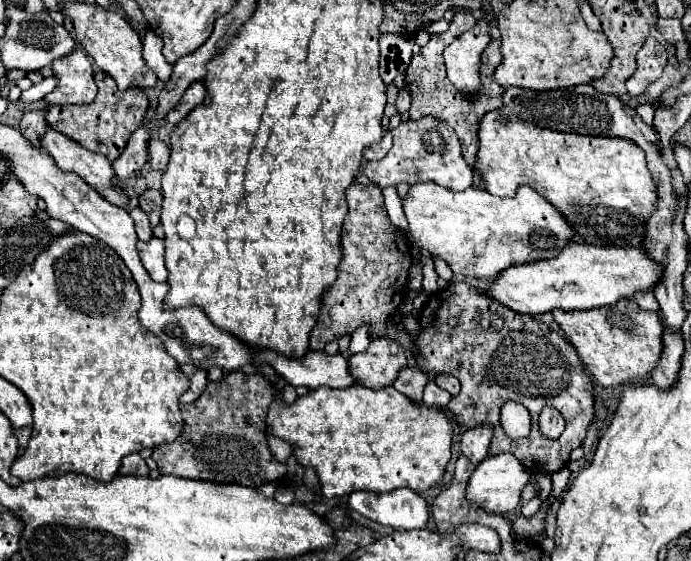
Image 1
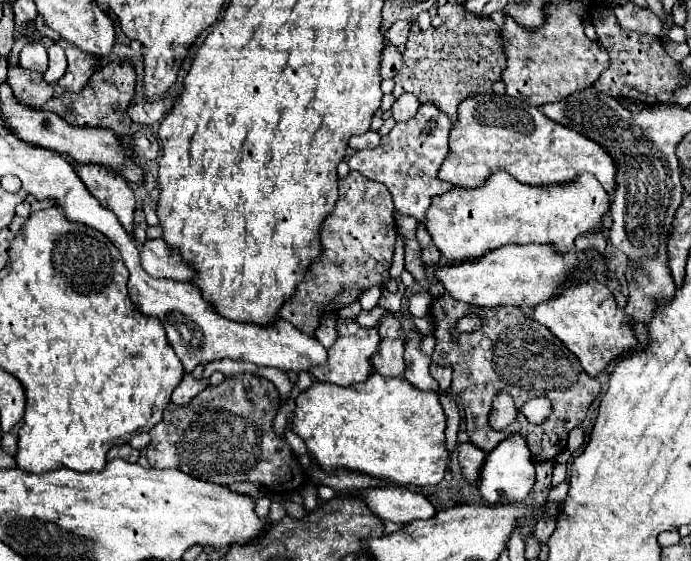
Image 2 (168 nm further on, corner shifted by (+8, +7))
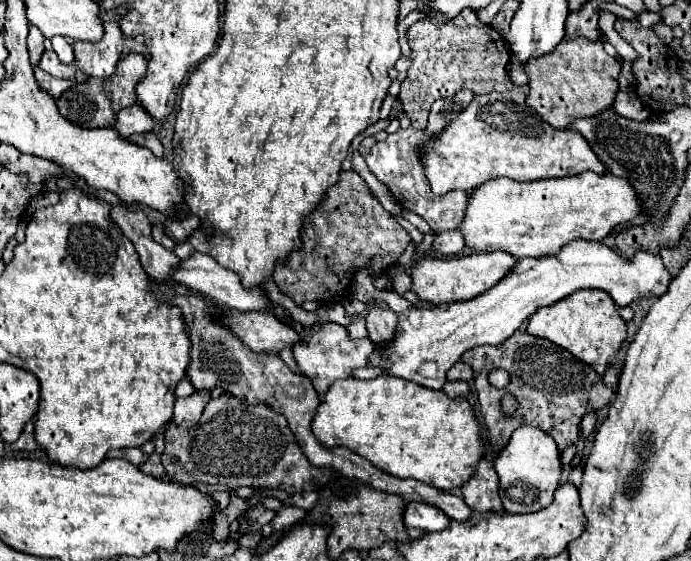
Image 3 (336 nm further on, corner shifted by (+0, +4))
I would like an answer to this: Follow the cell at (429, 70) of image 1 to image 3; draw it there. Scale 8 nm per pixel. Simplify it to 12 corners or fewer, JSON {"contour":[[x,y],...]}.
{"contour":[[472,9],[408,29],[400,103],[426,129],[440,97],[510,91],[510,51]]}

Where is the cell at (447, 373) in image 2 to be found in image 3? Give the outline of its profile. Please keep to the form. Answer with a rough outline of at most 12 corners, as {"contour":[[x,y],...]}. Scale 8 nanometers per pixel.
{"contour":[[464,361],[450,367],[448,379],[470,381],[472,367]]}

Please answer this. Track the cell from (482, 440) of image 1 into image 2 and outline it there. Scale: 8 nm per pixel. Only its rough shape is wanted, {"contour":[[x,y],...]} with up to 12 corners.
{"contour":[[472,442],[458,444],[458,460],[468,482],[476,482],[486,452]]}

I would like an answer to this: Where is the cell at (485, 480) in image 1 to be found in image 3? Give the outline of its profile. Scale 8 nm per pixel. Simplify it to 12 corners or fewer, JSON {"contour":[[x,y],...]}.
{"contour":[[520,425],[494,461],[508,513],[554,501],[562,451]]}

